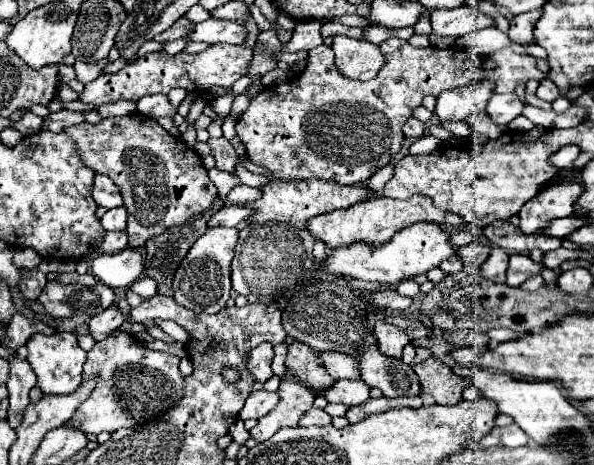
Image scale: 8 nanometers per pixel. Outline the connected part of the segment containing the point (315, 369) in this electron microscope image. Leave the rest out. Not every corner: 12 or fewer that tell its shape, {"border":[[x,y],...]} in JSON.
{"border":[[305,343],[289,345],[285,367],[309,387],[325,389],[335,379],[319,367],[319,353]]}

